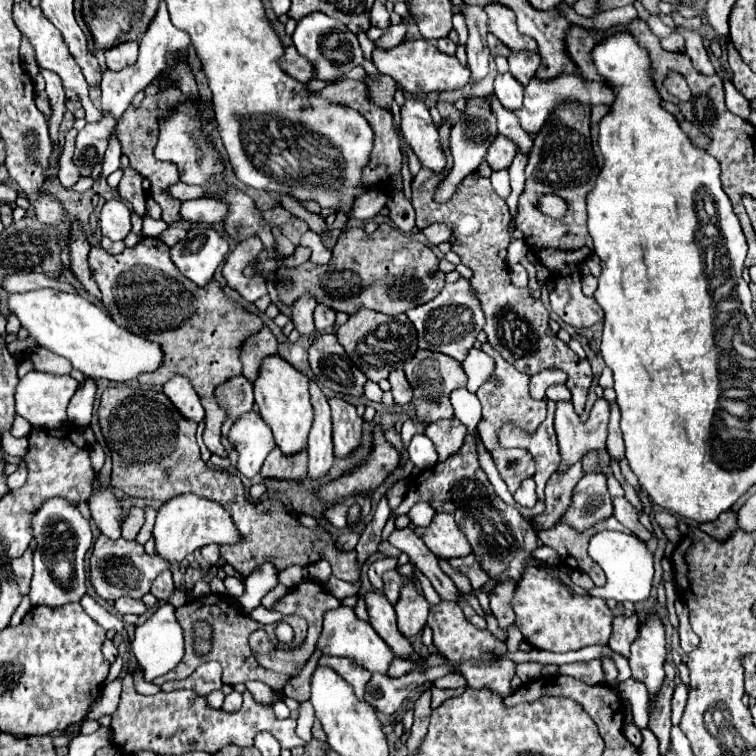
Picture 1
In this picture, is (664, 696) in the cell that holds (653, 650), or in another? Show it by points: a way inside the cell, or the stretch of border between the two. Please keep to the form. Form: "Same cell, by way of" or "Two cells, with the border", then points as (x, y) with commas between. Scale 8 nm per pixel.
Two cells, with the border (651, 712), (653, 711), (653, 699), (656, 699), (656, 694), (661, 689), (665, 678), (665, 661), (669, 660)

